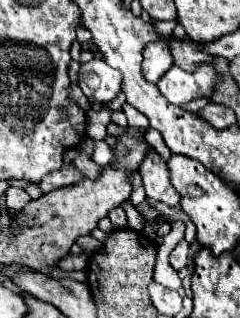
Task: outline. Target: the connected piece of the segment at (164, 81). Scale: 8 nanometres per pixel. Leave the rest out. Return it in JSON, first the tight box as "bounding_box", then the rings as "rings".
{"bounding_box":[158,64,222,106],"rings":[[[198,64],[194,72],[186,72],[178,66],[172,66],[160,80],[158,88],[166,96],[168,102],[182,106],[202,96],[212,96],[222,76],[216,72],[212,64]]]}

